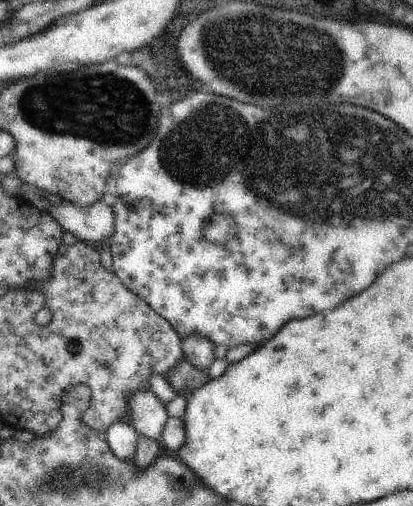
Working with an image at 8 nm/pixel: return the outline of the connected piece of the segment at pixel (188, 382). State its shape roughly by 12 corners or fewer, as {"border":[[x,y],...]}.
{"border":[[186,359],[167,376],[177,396],[188,398],[209,382],[209,368]]}

